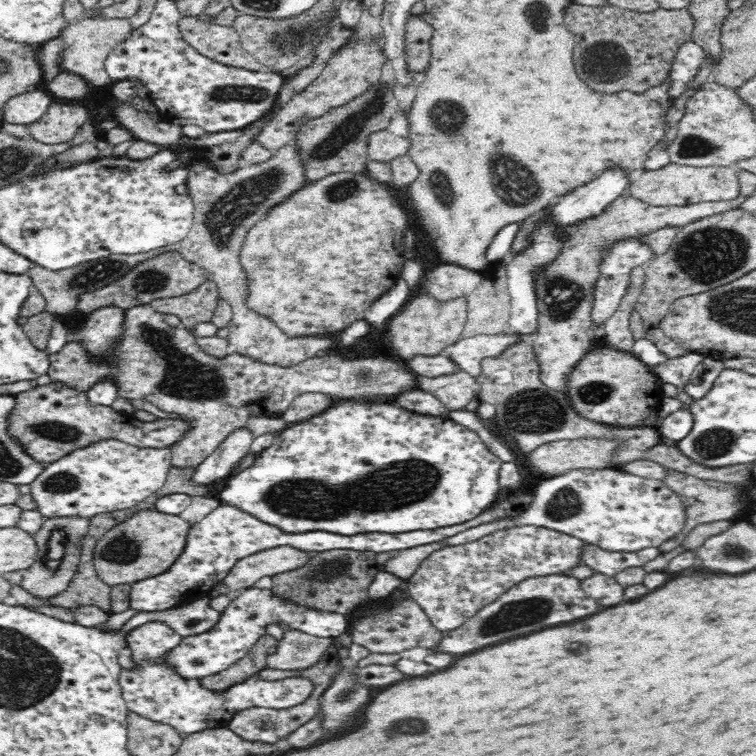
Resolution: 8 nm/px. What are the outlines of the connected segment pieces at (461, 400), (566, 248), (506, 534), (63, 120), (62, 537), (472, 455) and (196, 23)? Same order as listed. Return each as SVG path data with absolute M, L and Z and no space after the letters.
M466 371L434 378L418 376L419 388L434 395L448 410L466 409L475 394L480 390L480 383Z
M626 193L614 199L614 202L611 202L610 206L600 216L582 221L579 225L568 227L563 232L567 236L567 241L563 244L561 253L553 260L551 265L548 265L539 274L535 282L539 314L537 332L532 336L530 343L539 362L542 384L548 386L549 389L566 392L569 374L592 348L592 335L588 334L591 322L590 310L592 310L593 304L592 290L594 290L594 284L600 276L598 266L602 262L602 250L606 246L610 246L612 242L616 242L620 238L632 238L632 236L644 236L646 238L647 234L664 228L664 226L681 227L702 220L702 218L737 209L747 198L748 196L740 195L731 201L699 202L688 206L650 206L648 203Z
M530 525L498 530L494 534L473 542L458 546L446 545L440 550L436 550L425 561L422 561L420 567L410 576L406 582L406 588L409 596L428 615L432 625L444 633L462 626L465 621L474 617L487 604L494 602L506 590L527 578L550 574L570 575L574 568L584 565L583 550L585 546L584 542L566 534Z
M53 103L40 120L27 125L26 129L31 138L42 144L62 144L71 141L89 117L90 112L82 106Z
M56 518L45 520L38 532L32 534L37 545L35 564L22 572L21 587L34 596L50 598L64 592L76 575L83 542L89 530L84 518Z
M334 400L334 404L323 413L295 425L289 424L281 433L277 433L274 437L274 444L256 454L252 466L238 469L227 479L227 483L220 490L217 499L223 505L234 506L261 522L277 526L286 534L308 533L314 531L314 528L324 530L324 532L344 534L344 536L363 533L412 533L414 530L436 530L472 521L476 516L484 514L484 510L489 510L494 506L494 502L498 502L498 496L500 496L498 470L500 470L502 463L502 460L498 460L486 447L477 433L452 421L450 416L418 415L402 407L396 408L395 404L388 404L388 402L378 404L378 402L368 401Z
M182 16L179 30L184 41L208 59L253 72L265 70L260 62L244 51L240 36L233 27L213 24L204 16Z

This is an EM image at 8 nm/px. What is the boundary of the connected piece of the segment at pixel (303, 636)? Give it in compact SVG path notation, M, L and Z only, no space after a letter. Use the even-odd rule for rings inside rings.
M283 626L284 635L276 650L268 655L266 665L278 670L304 669L316 664L332 645L332 638L319 638L296 628Z

